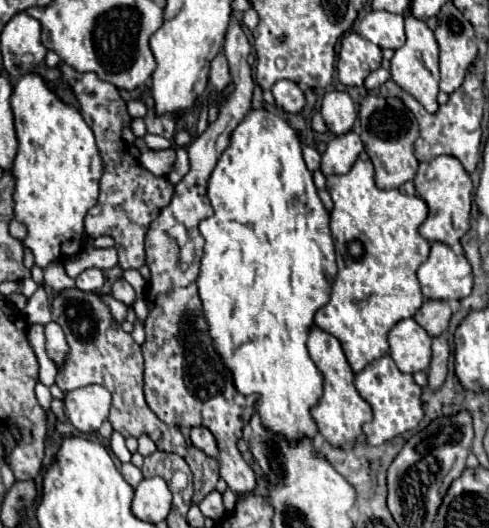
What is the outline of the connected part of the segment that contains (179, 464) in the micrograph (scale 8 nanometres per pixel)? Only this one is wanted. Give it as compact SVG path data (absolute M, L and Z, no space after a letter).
M155 451L153 455L145 457L145 465L143 465L143 475L145 477L163 477L165 481L171 479L173 471L185 471L189 477L191 477L191 471L189 471L189 465L185 463L185 459L181 459L179 455L171 455L171 453L163 453L163 451Z

